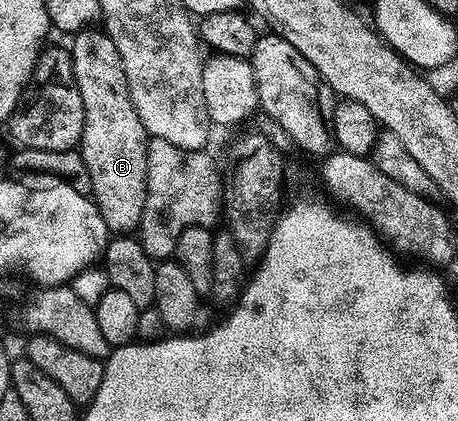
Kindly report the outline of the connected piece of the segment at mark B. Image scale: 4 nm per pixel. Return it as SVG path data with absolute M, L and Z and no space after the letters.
M100 27L79 30L71 38L70 52L74 79L84 104L84 126L78 151L92 180L90 194L109 234L128 235L139 230L146 203L146 151L149 136L134 111L118 47Z

